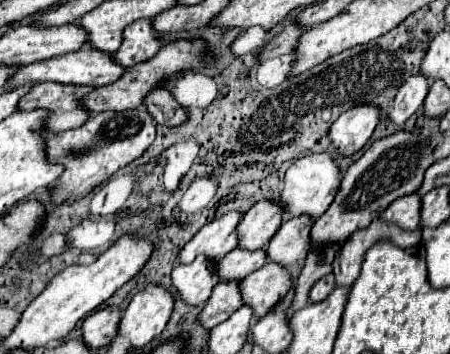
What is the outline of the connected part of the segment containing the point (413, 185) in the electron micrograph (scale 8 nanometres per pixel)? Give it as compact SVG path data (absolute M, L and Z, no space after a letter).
M402 130L374 142L362 154L362 158L356 160L346 170L342 178L342 186L338 188L338 194L334 202L330 204L330 210L326 210L326 214L322 214L322 218L318 218L312 224L312 230L310 230L312 250L346 242L350 234L366 228L382 210L388 208L390 202L416 192L418 186L422 184L424 170L434 162L432 150L434 148L430 146L428 140L424 140L416 132L402 132Z

